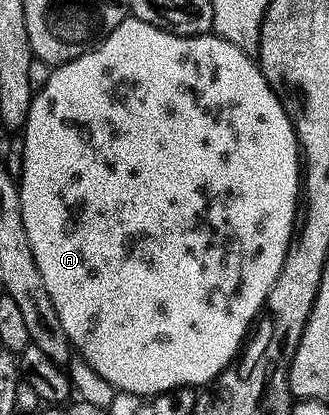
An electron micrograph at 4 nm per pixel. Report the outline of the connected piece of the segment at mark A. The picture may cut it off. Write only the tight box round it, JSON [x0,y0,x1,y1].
[18,19,302,399]

